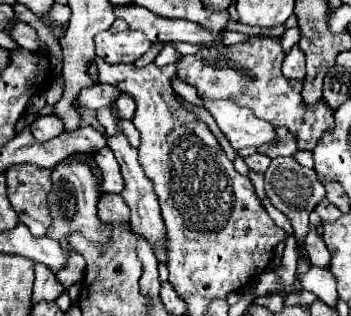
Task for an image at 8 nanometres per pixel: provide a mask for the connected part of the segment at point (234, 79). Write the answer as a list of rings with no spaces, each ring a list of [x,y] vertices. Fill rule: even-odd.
[[[256,36],[248,42],[222,48],[202,48],[194,56],[182,56],[178,62],[178,74],[182,80],[198,88],[198,96],[204,100],[226,98],[238,106],[248,106],[258,118],[270,122],[272,126],[284,126],[296,136],[298,150],[312,150],[324,132],[332,130],[334,114],[324,100],[308,106],[304,104],[300,92],[302,82],[290,82],[284,78],[282,66],[284,50],[280,38]],[[220,62],[220,68],[214,64]]]

